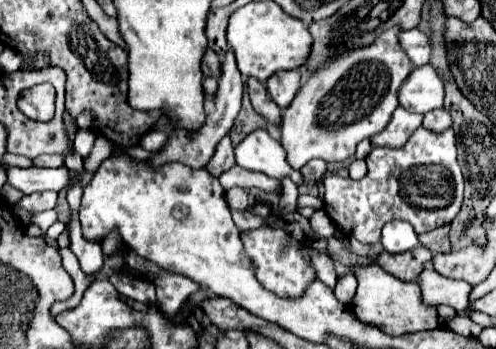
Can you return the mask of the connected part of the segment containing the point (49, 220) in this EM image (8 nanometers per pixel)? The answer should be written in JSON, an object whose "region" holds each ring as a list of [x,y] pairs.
{"region":[[[51,209],[51,211],[43,211],[43,213],[35,213],[35,215],[31,215],[31,219],[29,219],[29,223],[39,225],[41,231],[47,231],[55,221],[57,221],[57,213],[55,213],[53,209]]]}

